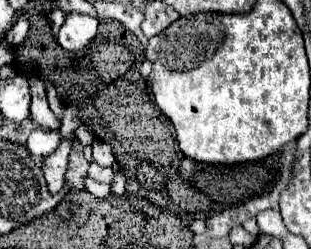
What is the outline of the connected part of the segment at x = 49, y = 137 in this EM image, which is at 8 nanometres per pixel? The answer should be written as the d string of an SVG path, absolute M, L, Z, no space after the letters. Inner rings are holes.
M34 130L28 138L28 150L34 156L46 156L52 153L62 142L62 134L60 130L52 130L52 132L44 132L44 130Z

